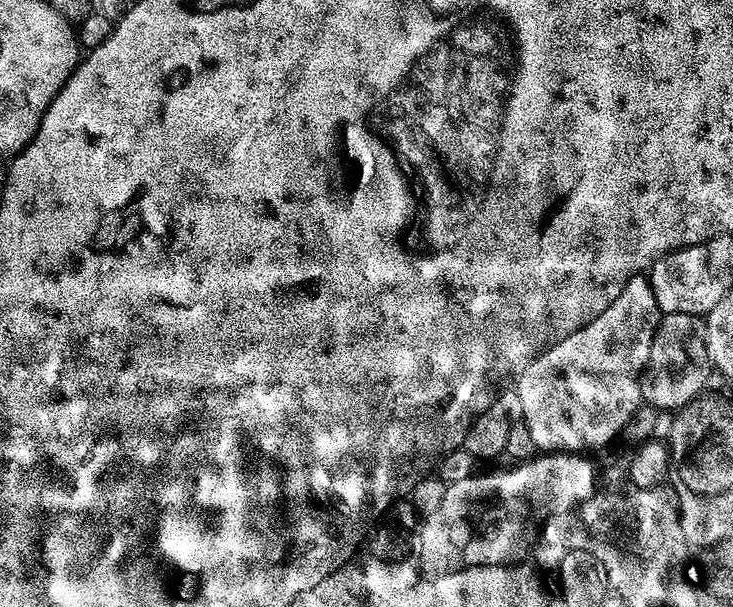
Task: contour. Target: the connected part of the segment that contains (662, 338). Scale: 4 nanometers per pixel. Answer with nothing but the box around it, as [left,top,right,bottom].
[640,314,710,410]

